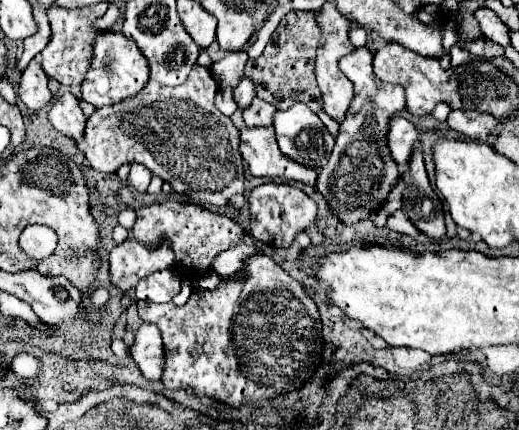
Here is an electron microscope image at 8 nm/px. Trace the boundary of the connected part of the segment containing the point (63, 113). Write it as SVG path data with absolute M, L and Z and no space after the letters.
M65 92L51 104L51 108L47 112L47 120L51 122L51 126L57 132L61 132L73 140L83 138L83 126L85 126L87 116L79 108L79 100L71 92Z

